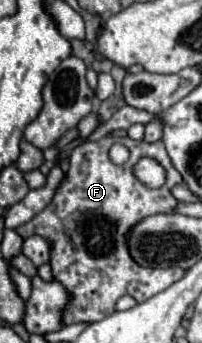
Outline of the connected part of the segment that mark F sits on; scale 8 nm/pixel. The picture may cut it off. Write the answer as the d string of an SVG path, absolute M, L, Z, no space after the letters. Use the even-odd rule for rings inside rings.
M104 136L98 142L84 142L70 152L70 170L52 198L64 200L66 204L60 210L46 210L38 214L38 232L48 242L52 242L52 230L58 230L58 222L64 224L62 228L70 236L70 240L66 240L68 244L52 244L54 248L50 254L54 280L60 280L72 294L64 314L64 324L96 322L114 312L120 296L128 294L136 302L144 302L184 276L182 268L140 268L126 250L126 234L132 224L150 214L174 212L176 198L170 194L170 188L176 184L182 184L182 180L180 174L172 168L162 140L156 144L144 144L128 136ZM116 142L130 150L130 158L122 166L112 164L108 158L108 150ZM144 156L154 158L166 170L166 182L156 190L144 186L140 180L134 180L134 164Z

